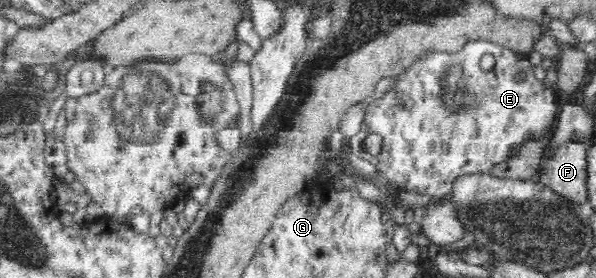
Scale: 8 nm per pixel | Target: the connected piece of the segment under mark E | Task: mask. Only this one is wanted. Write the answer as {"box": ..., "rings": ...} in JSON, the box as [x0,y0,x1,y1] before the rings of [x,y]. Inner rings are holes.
{"box":[349,40,559,199],"rings":[[[491,40],[467,41],[462,49],[455,54],[449,54],[447,51],[435,51],[434,49],[427,50],[405,71],[395,76],[395,83],[393,83],[393,87],[387,93],[383,93],[379,99],[373,99],[370,104],[365,104],[361,129],[359,129],[355,136],[349,139],[349,153],[353,153],[353,155],[368,161],[376,168],[377,173],[385,176],[385,179],[389,180],[389,182],[397,184],[401,190],[417,191],[417,193],[423,194],[427,199],[434,196],[448,198],[452,189],[455,188],[455,183],[459,182],[459,179],[467,175],[476,175],[476,173],[488,174],[491,167],[502,162],[508,162],[511,157],[511,147],[515,143],[523,143],[523,141],[527,142],[530,140],[538,141],[548,134],[557,113],[559,105],[558,94],[555,89],[543,86],[543,83],[535,77],[533,69],[535,69],[535,66],[529,62],[526,56],[520,52],[511,51],[511,48],[503,47],[502,44],[496,44]],[[485,53],[491,53],[493,59],[495,59],[495,65],[490,71],[484,71],[480,67],[480,57]],[[371,135],[381,135],[381,151],[377,155],[371,155],[367,151],[367,139]]]}

